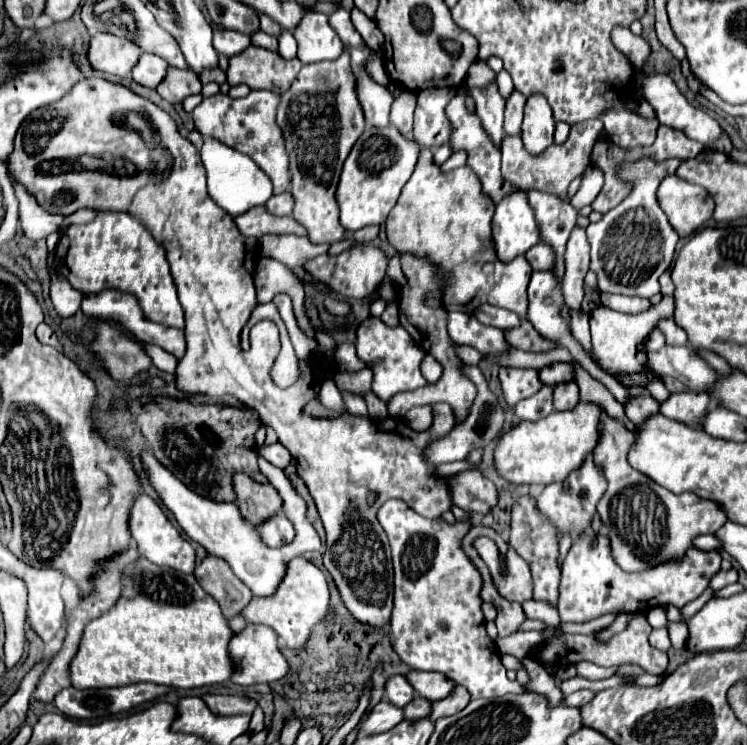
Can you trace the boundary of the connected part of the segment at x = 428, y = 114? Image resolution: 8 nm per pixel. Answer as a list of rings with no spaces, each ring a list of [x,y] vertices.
[[[429,88],[419,92],[413,136],[417,142],[421,142],[421,146],[441,146],[449,142],[451,126],[445,106],[455,92],[455,88]]]

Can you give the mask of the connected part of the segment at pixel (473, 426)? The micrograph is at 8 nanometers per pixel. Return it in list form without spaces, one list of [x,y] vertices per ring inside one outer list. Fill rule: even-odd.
[[[467,366],[467,368],[465,368],[465,374],[467,374],[467,376],[475,382],[475,386],[477,386],[475,402],[473,402],[473,406],[469,408],[469,414],[467,414],[467,420],[465,420],[465,422],[457,424],[445,438],[431,442],[431,446],[427,448],[427,460],[429,460],[433,466],[443,464],[443,462],[465,460],[471,450],[483,450],[491,440],[495,440],[495,438],[501,434],[505,416],[503,416],[503,408],[501,408],[501,404],[499,404],[499,396],[489,388],[487,378],[483,376],[483,372],[481,372],[479,366]]]

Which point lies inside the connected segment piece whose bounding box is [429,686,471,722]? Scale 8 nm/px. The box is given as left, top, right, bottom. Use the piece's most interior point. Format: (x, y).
(459, 699)

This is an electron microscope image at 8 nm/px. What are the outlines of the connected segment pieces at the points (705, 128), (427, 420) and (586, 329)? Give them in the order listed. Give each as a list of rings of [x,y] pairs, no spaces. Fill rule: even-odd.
[[[665,74],[647,76],[643,80],[643,90],[645,90],[647,102],[655,108],[655,114],[657,114],[657,118],[659,118],[661,124],[677,128],[677,130],[685,132],[689,138],[693,138],[693,140],[697,140],[701,144],[707,144],[707,142],[717,140],[721,136],[721,126],[705,110],[689,104],[687,98],[679,92],[679,88],[675,86],[675,82],[669,76],[665,76]]]
[[[430,404],[421,406],[421,410],[409,410],[405,414],[405,422],[413,430],[427,430],[433,420],[432,406]]]
[[[570,309],[570,316],[570,327],[574,338],[583,346],[585,353],[592,358],[589,315],[581,311]]]

